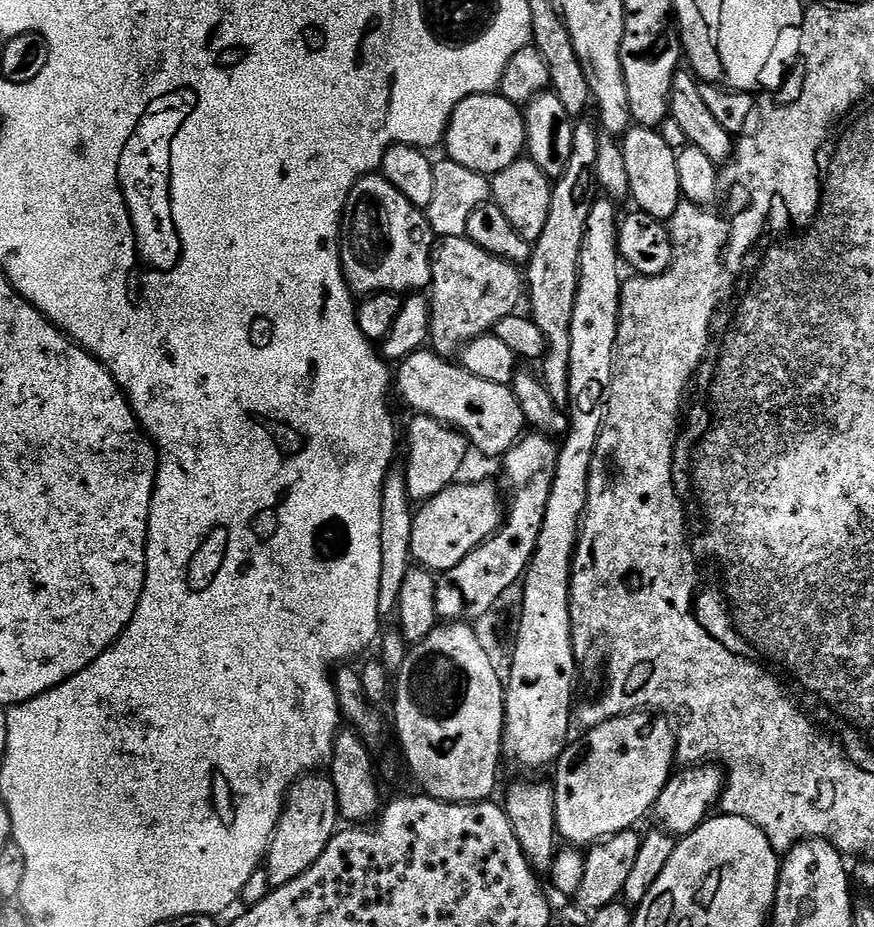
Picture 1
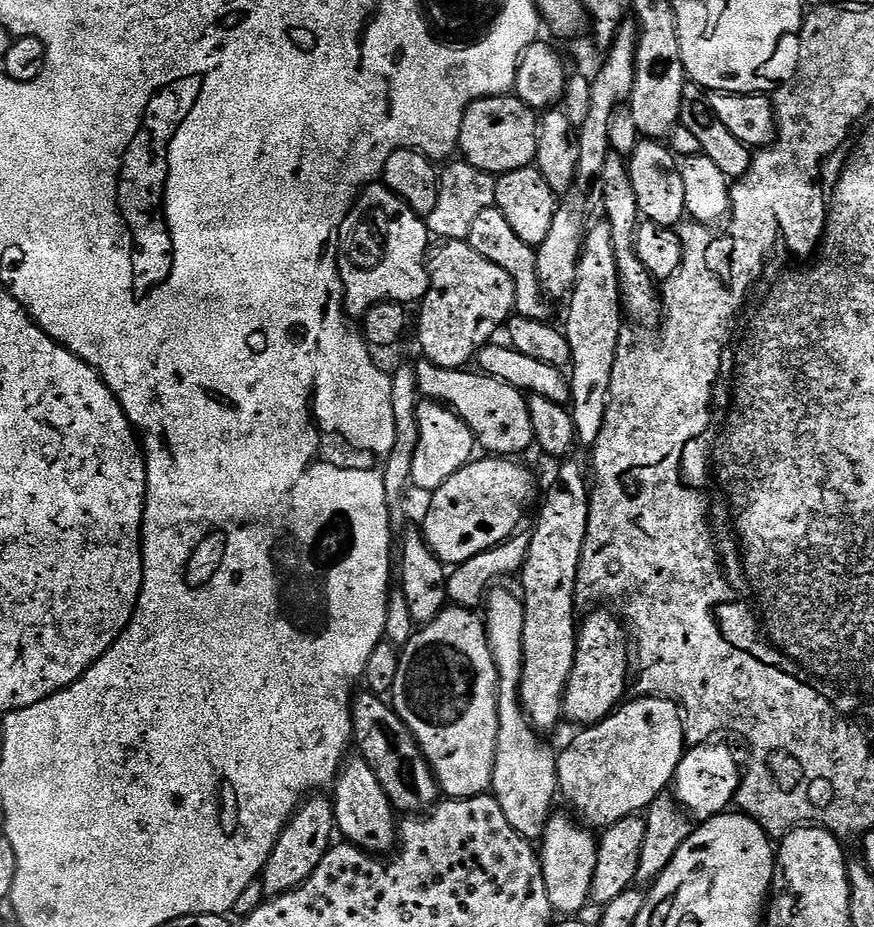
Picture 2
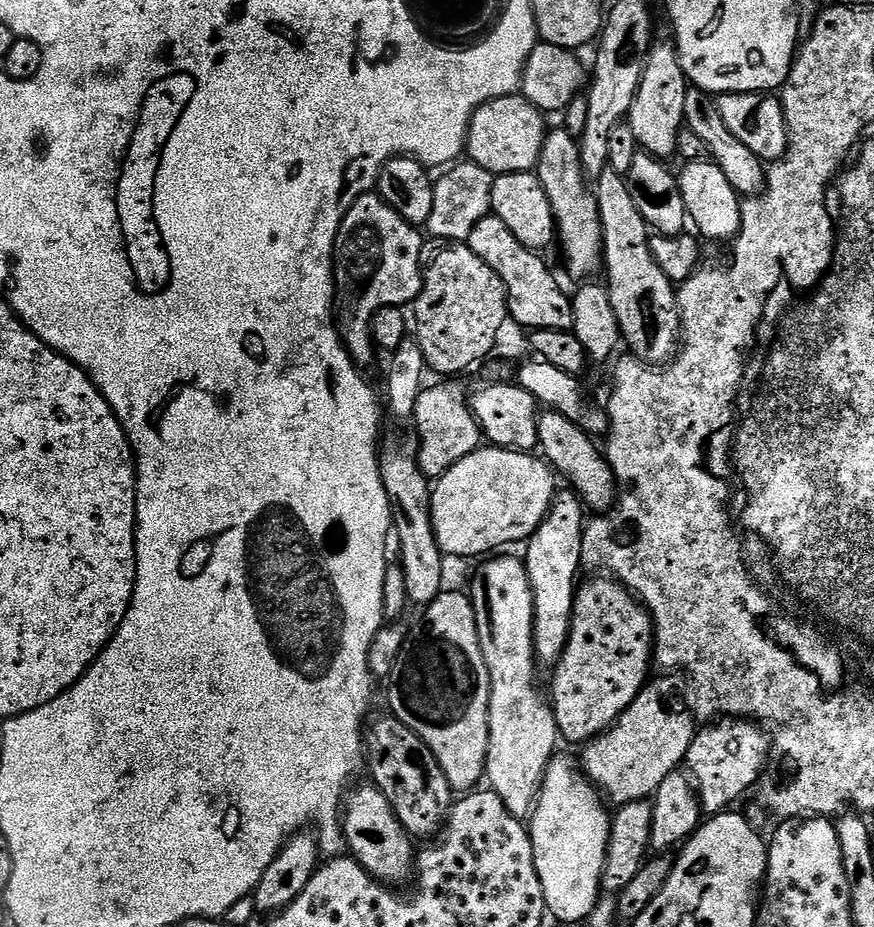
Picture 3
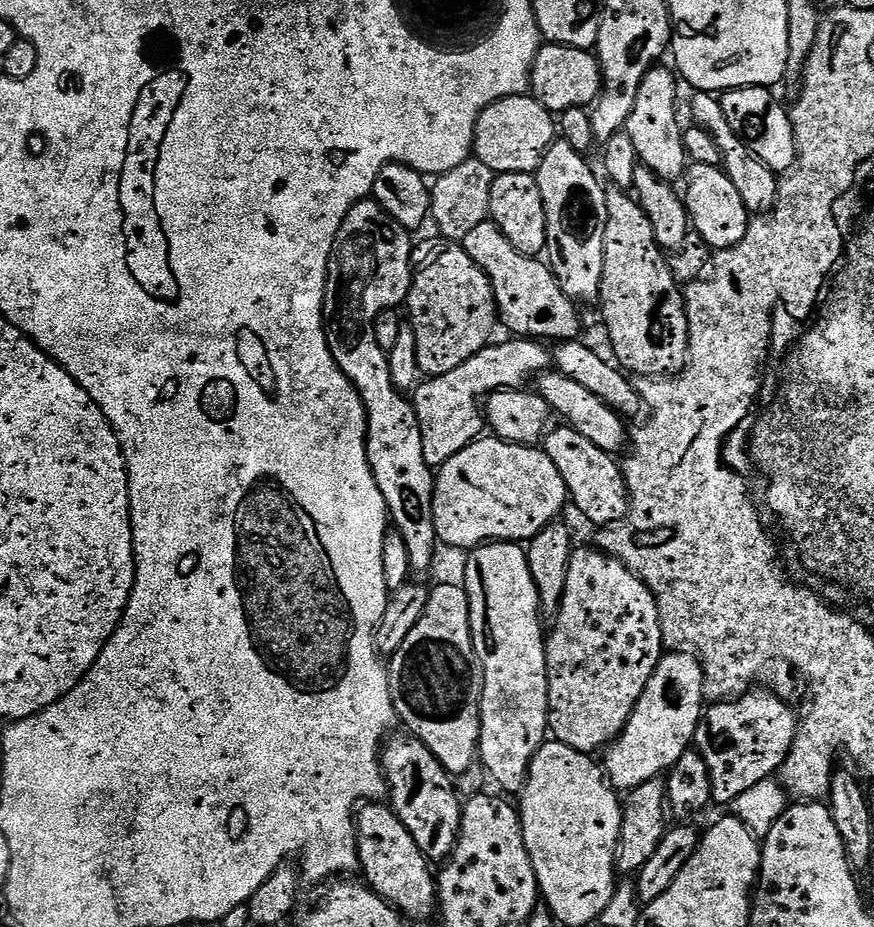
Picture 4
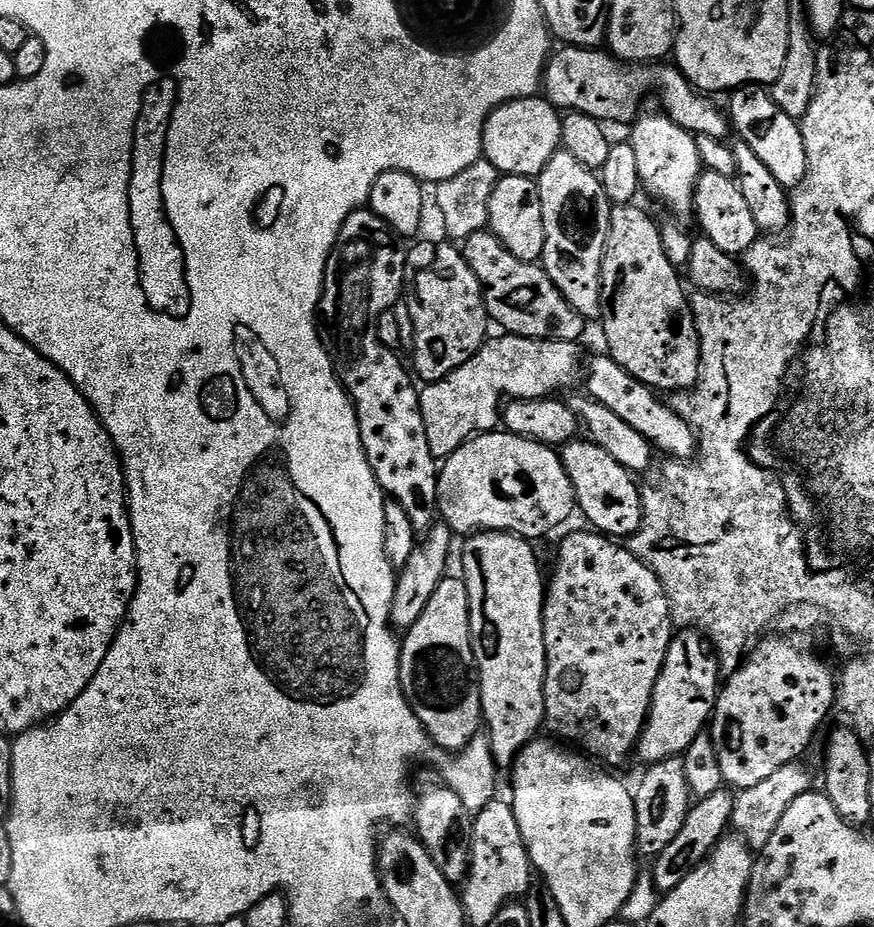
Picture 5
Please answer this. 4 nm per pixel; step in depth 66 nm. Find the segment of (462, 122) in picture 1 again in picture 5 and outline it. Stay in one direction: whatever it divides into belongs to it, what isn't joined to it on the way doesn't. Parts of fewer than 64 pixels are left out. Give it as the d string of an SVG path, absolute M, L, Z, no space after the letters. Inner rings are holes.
M539 95L527 96L521 100L511 100L502 106L498 106L488 115L488 121L484 124L484 150L483 159L489 160L500 174L506 176L530 176L539 177L540 172L554 158L556 152L561 151L562 126L561 113L551 104L547 98Z

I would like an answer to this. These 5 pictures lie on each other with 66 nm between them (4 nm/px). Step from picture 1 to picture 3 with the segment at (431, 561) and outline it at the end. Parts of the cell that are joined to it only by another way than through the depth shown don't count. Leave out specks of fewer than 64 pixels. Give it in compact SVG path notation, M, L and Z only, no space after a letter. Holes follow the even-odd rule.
M481 446L475 452L466 454L462 462L454 462L446 474L435 481L432 488L432 525L434 538L445 557L480 556L487 557L497 550L504 550L507 544L527 541L546 518L556 496L558 485L553 469L539 455L514 452L511 448Z

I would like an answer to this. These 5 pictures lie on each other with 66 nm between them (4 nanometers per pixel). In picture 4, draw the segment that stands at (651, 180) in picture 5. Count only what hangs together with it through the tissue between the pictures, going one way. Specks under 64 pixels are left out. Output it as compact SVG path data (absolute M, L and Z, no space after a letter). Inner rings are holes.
M657 66L642 78L634 110L630 114L626 131L630 142L634 142L639 163L650 169L661 179L676 182L683 177L690 167L688 151L684 145L684 134L680 116L676 113L676 82L678 76L671 67Z

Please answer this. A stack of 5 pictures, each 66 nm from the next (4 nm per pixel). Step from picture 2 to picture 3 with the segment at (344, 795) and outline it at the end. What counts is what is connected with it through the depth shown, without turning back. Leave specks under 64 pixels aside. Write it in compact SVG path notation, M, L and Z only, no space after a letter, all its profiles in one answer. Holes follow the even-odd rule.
M365 782L361 788L353 787L347 793L346 803L342 808L342 827L347 851L352 859L361 864L368 873L381 884L400 886L413 879L414 848L413 837L402 826L402 822L394 814L390 802L386 802L386 794L371 782Z

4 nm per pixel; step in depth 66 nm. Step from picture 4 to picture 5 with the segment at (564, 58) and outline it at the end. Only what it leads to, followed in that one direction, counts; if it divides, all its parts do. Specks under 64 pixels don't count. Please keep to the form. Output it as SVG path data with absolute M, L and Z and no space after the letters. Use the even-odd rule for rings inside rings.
M564 46L559 49L561 52L553 51L548 57L547 64L544 65L544 79L542 81L542 92L548 101L558 110L565 113L581 112L587 116L592 116L601 122L613 120L616 124L631 125L633 121L641 115L640 103L644 100L647 92L652 92L657 88L660 91L660 100L664 103L663 115L671 118L682 130L692 133L693 136L710 134L710 138L727 141L730 136L730 120L723 111L720 112L711 104L707 95L701 94L689 83L687 77L668 62L656 62L651 66L646 64L630 64L622 60L617 60L615 56L604 50L595 48L578 48L575 46Z

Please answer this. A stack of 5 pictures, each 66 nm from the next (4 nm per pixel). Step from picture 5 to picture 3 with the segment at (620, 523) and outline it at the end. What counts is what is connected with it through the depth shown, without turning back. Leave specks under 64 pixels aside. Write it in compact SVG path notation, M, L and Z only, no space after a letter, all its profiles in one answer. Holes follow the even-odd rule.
M544 410L539 413L538 422L538 445L543 459L561 477L565 476L569 480L571 491L575 492L580 498L581 504L585 509L593 513L600 514L605 510L611 509L618 500L618 489L616 487L616 475L612 473L612 468L608 465L607 455L603 451L596 449L597 441L588 433L583 432L577 424L570 422L562 414L551 410Z

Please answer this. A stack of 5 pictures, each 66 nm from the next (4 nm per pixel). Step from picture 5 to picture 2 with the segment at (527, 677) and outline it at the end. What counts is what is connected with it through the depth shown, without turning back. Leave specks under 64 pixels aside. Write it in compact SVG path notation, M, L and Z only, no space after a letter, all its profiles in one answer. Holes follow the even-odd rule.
M496 586L486 597L486 607L482 612L484 629L488 632L488 645L496 663L496 701L498 702L498 742L496 743L496 757L494 758L494 774L492 775L491 795L495 796L498 806L502 806L502 814L506 814L506 822L514 826L524 840L539 841L548 828L548 822L554 815L552 803L558 800L557 787L557 753L550 745L540 741L541 733L533 728L524 713L520 701L520 683L522 682L522 626L524 625L524 602L515 591Z

